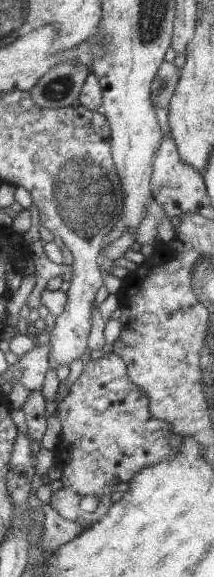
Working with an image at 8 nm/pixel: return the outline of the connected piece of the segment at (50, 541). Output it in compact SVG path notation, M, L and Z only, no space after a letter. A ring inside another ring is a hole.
M30 491L29 504L33 510L42 510L45 514L44 532L40 540L43 553L55 552L79 533L83 533L82 526L72 520L65 520L48 503L41 503L36 497L36 491Z

